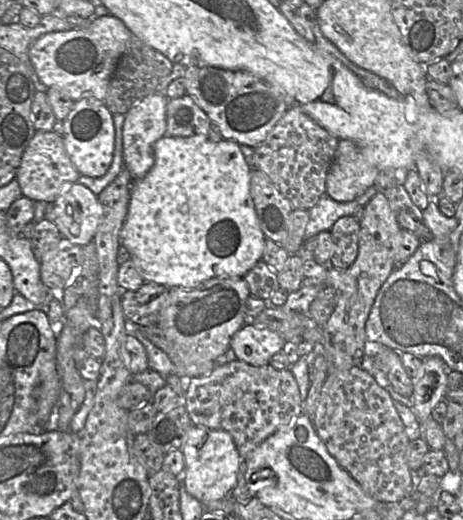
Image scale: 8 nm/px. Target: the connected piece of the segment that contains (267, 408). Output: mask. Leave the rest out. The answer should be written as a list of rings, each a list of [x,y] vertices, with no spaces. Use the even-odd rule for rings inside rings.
[[[236,359],[216,366],[206,376],[194,377],[186,381],[185,408],[193,425],[228,432],[233,438],[241,459],[280,428],[286,428],[302,413],[299,388],[289,369],[278,370],[270,364],[255,367]]]

